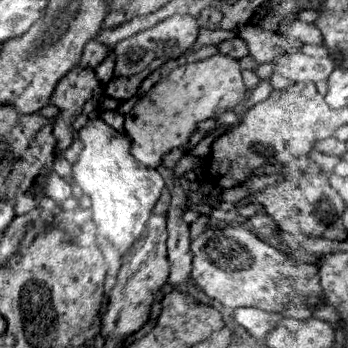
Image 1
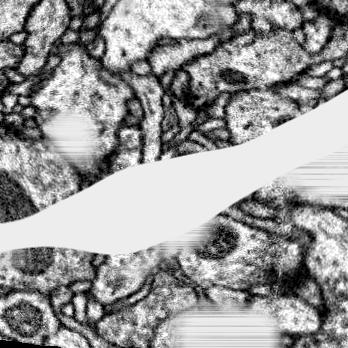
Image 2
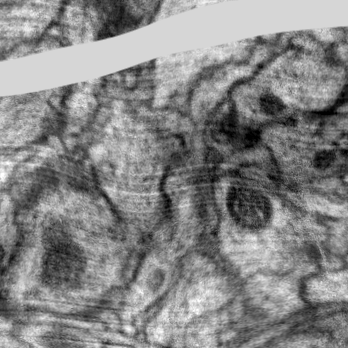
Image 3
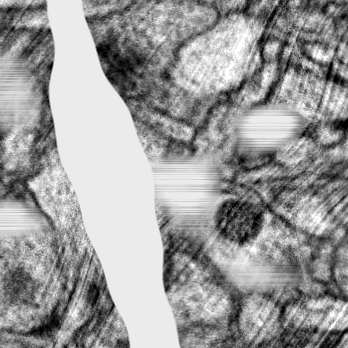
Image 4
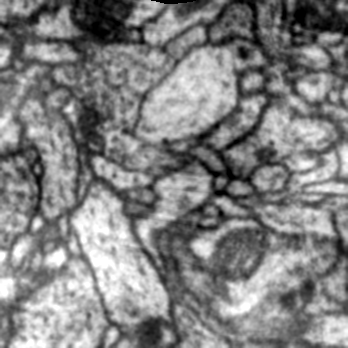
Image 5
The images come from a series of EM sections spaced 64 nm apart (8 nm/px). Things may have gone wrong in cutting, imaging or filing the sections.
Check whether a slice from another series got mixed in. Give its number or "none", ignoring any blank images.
none

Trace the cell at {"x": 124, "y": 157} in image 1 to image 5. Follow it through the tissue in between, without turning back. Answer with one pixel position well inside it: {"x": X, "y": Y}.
{"x": 135, "y": 297}

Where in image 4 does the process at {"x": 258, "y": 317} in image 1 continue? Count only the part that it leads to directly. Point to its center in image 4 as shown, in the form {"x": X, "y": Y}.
{"x": 261, "y": 318}

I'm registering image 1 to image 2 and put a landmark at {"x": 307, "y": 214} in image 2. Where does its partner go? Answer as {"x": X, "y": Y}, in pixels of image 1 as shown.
{"x": 322, "y": 249}

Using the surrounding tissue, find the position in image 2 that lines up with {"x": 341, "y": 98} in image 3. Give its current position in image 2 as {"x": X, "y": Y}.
{"x": 305, "y": 75}

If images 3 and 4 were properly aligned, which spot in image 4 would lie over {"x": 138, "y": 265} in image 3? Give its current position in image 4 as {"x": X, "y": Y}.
{"x": 76, "y": 276}

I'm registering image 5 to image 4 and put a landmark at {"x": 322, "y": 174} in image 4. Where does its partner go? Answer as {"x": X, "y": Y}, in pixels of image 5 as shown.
{"x": 311, "y": 193}

